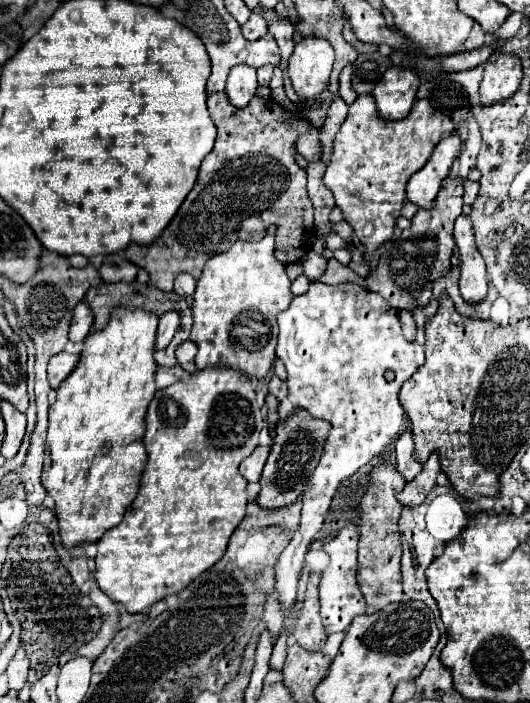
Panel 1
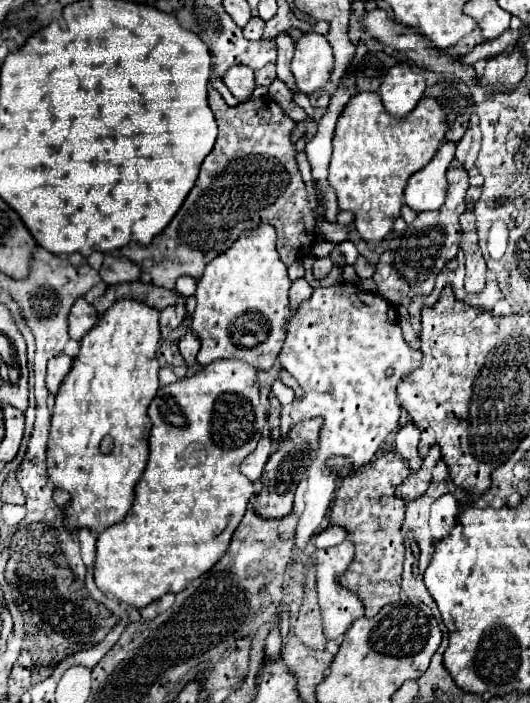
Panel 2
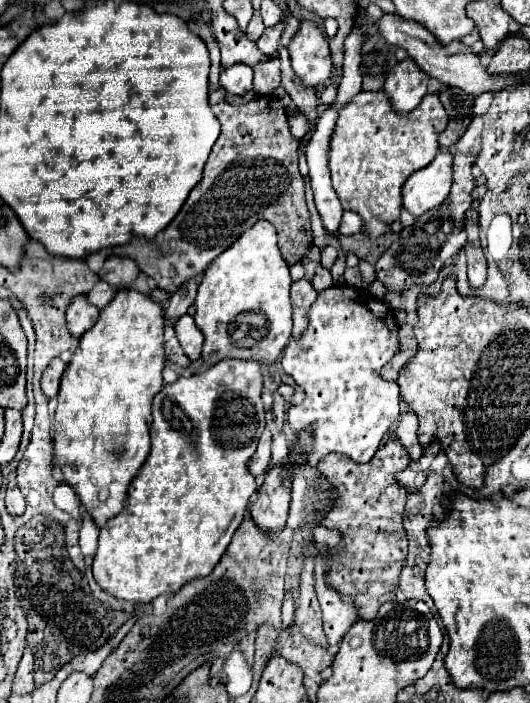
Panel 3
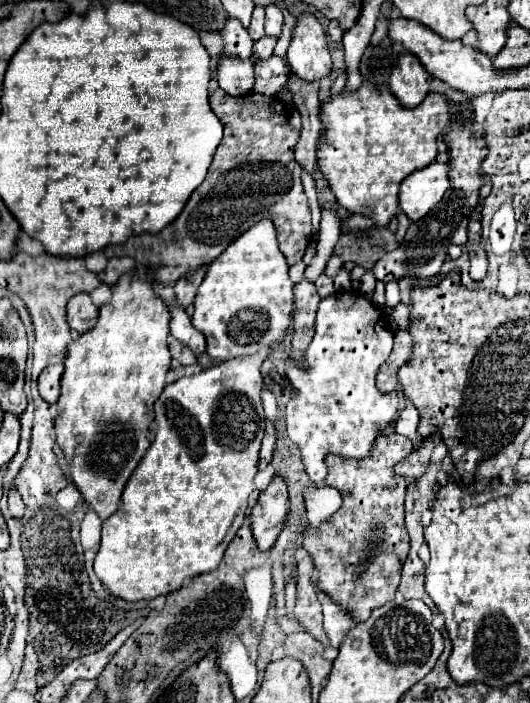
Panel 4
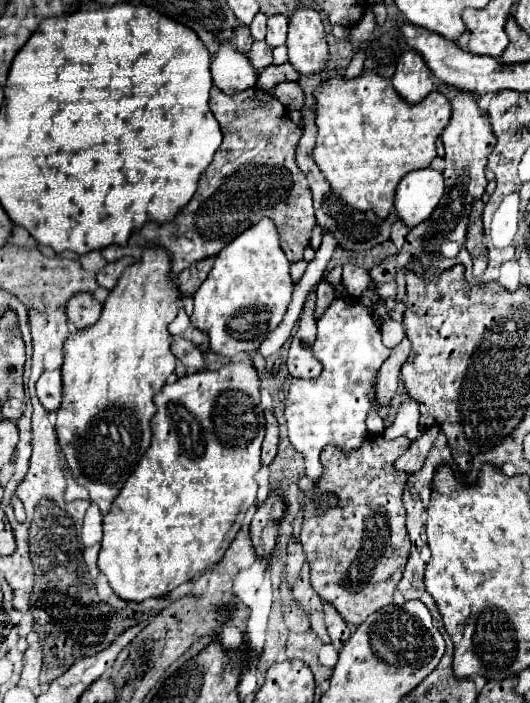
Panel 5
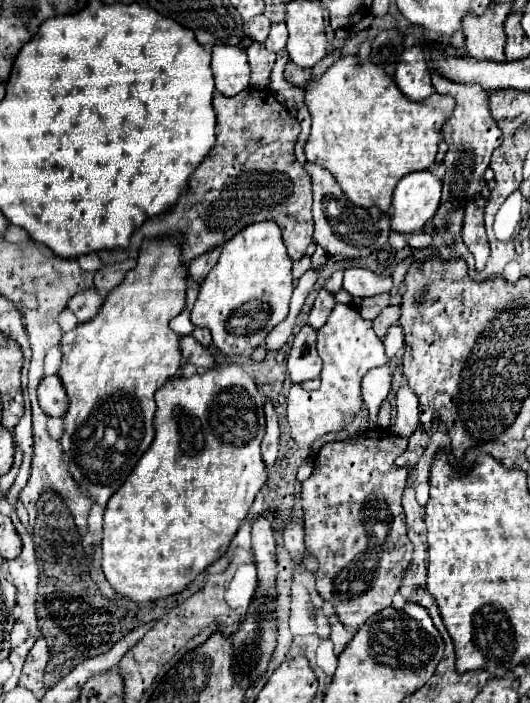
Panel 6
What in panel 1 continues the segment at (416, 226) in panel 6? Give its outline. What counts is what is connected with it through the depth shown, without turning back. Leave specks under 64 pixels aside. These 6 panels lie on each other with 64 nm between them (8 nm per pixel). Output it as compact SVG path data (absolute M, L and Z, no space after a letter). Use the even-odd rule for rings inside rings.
M446 134L436 144L430 160L420 168L406 186L408 200L418 208L430 210L434 207L438 190L441 189L442 180L448 176L456 154L462 150L462 138L458 134Z

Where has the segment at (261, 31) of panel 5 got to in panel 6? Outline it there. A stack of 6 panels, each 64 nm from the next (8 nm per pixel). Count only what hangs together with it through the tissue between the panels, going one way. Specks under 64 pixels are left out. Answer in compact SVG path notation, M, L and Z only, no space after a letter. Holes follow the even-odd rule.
M260 14L248 24L248 36L256 42L264 42L268 36L268 28L270 28L270 20L264 14Z

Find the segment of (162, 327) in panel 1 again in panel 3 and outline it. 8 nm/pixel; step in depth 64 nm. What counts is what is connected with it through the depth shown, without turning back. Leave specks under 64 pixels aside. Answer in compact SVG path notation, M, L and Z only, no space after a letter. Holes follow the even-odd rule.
M188 280L180 290L176 290L172 294L172 298L168 300L166 308L164 308L164 320L166 326L172 326L178 318L182 318L188 310L188 306L194 302L196 298L196 288L198 288L198 280Z

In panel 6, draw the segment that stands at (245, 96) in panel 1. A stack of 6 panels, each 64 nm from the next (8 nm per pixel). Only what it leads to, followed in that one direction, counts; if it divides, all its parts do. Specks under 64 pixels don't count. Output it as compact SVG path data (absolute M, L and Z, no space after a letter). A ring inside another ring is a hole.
M214 46L212 50L212 74L216 90L224 96L236 96L250 86L250 66L246 50L240 46Z

